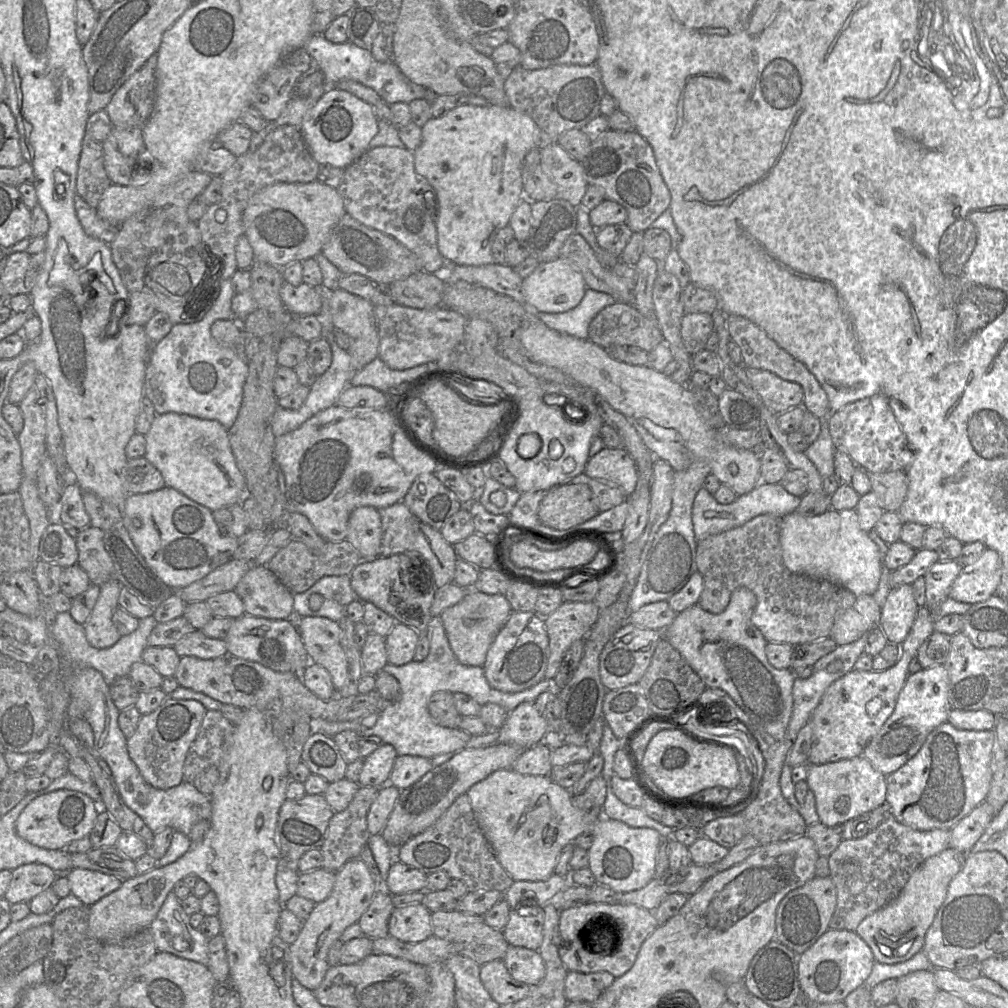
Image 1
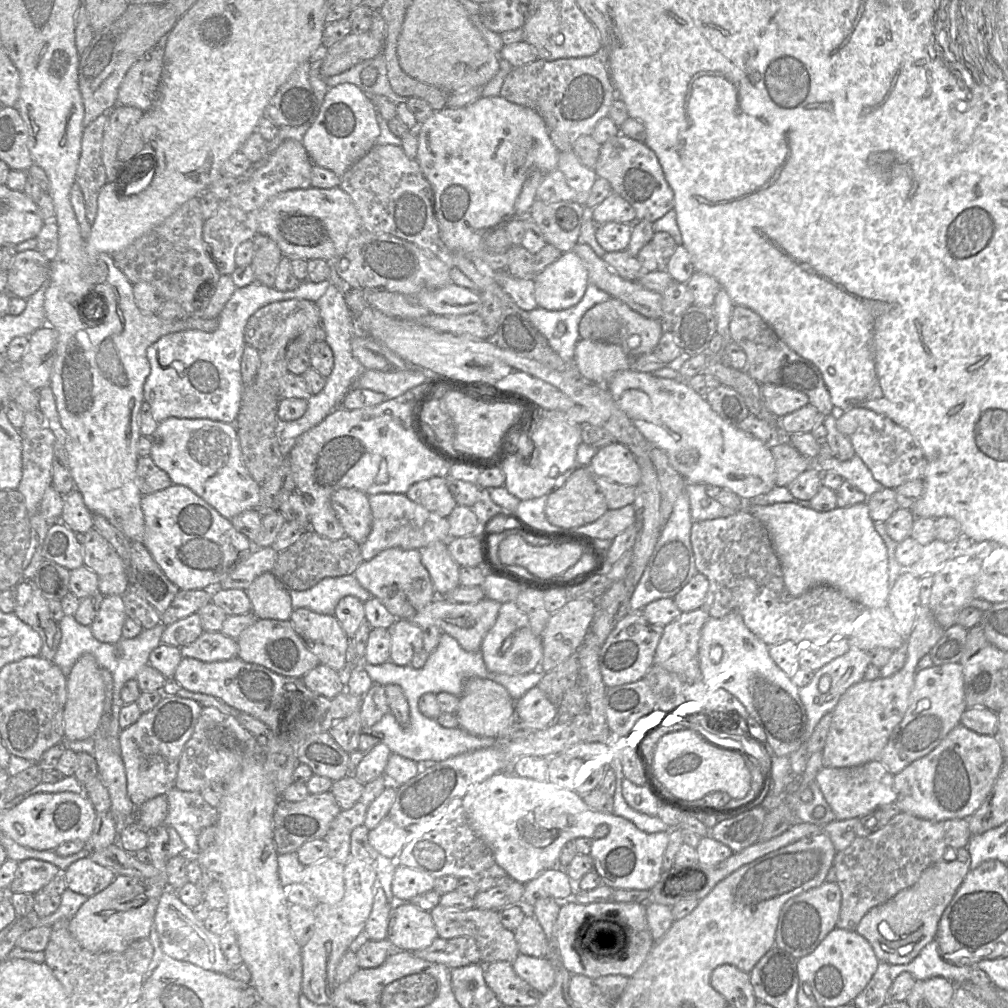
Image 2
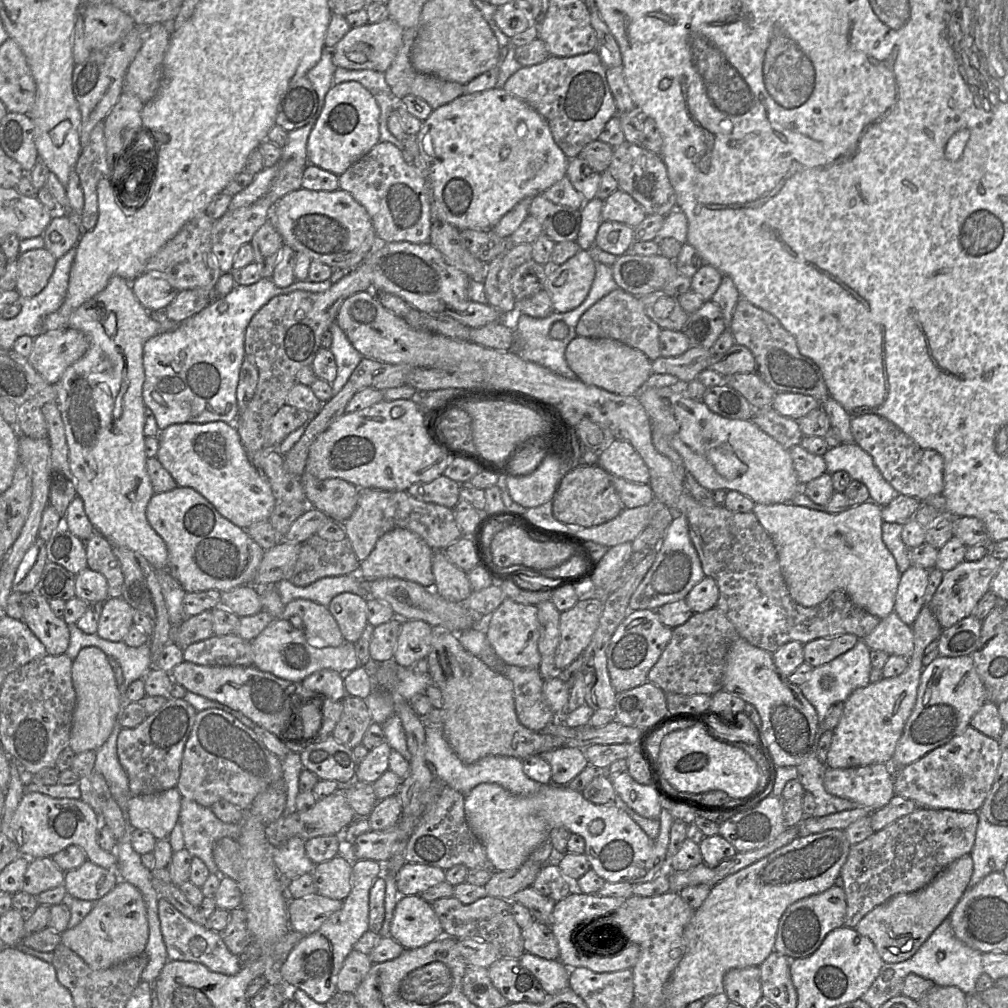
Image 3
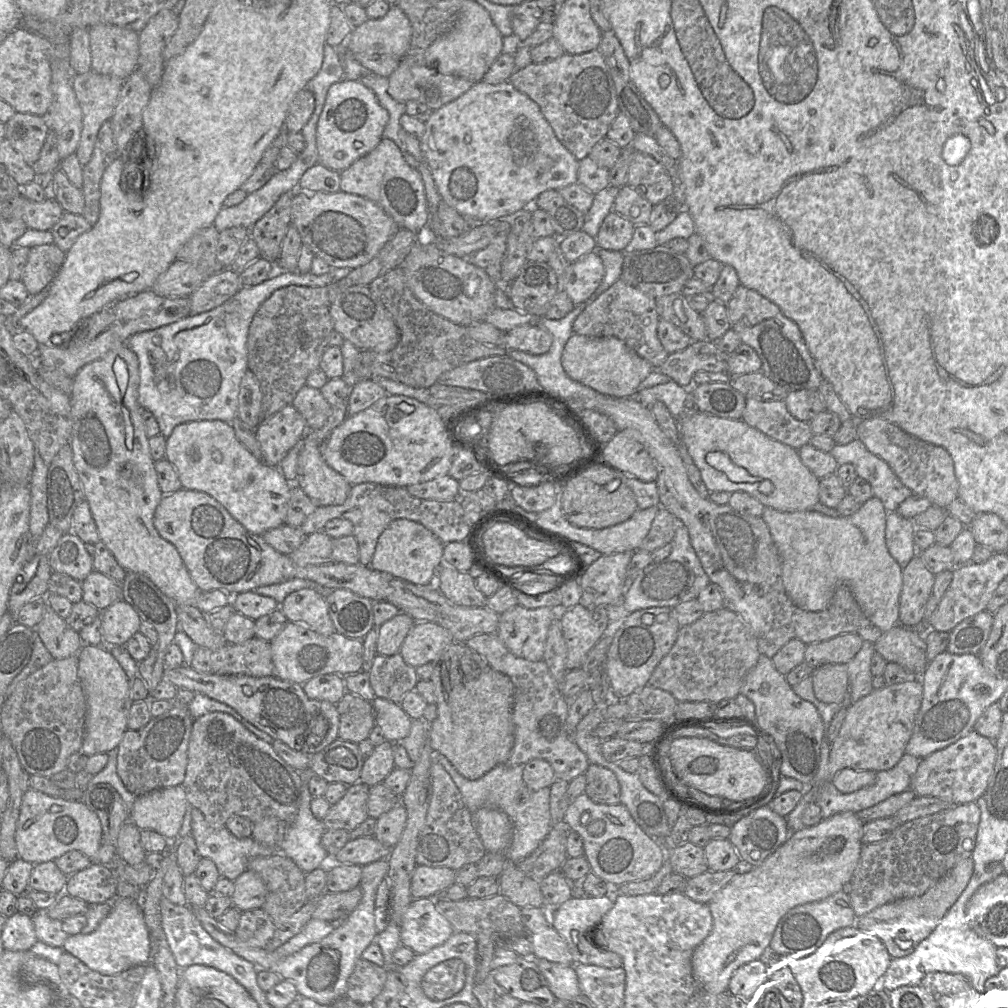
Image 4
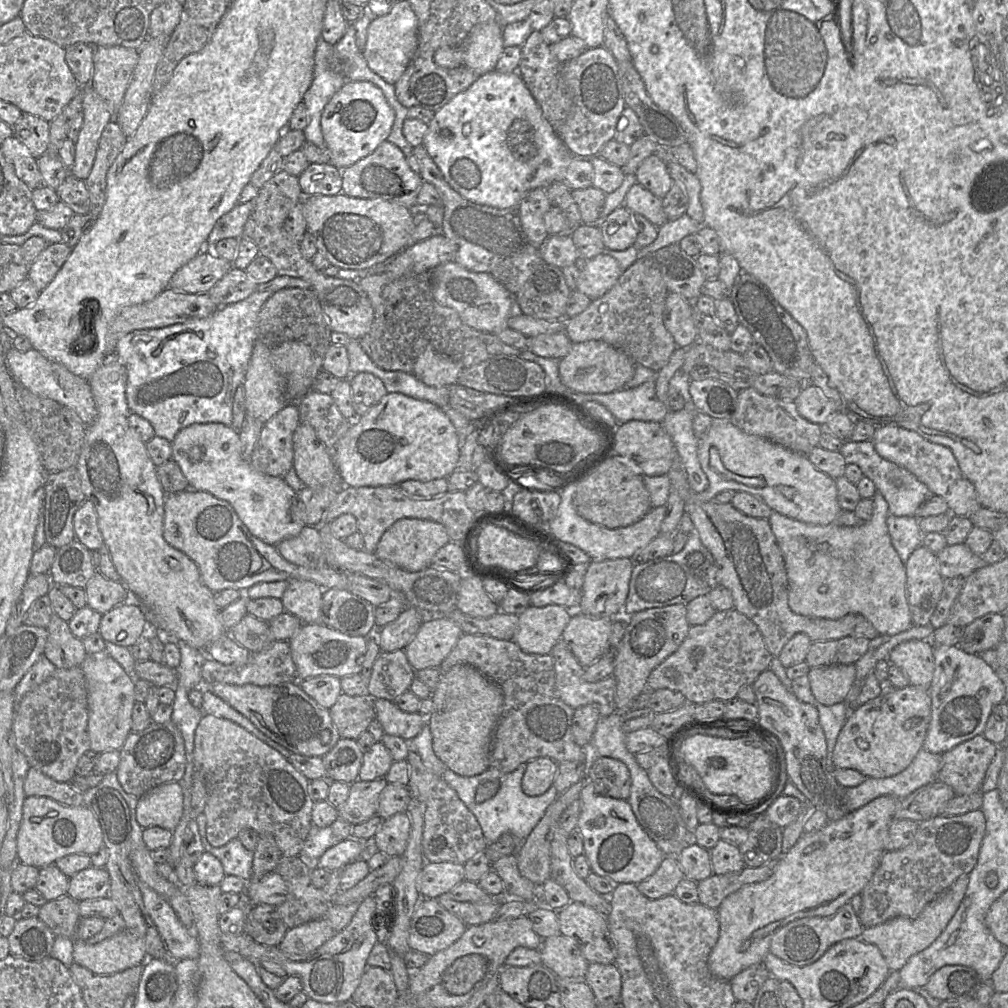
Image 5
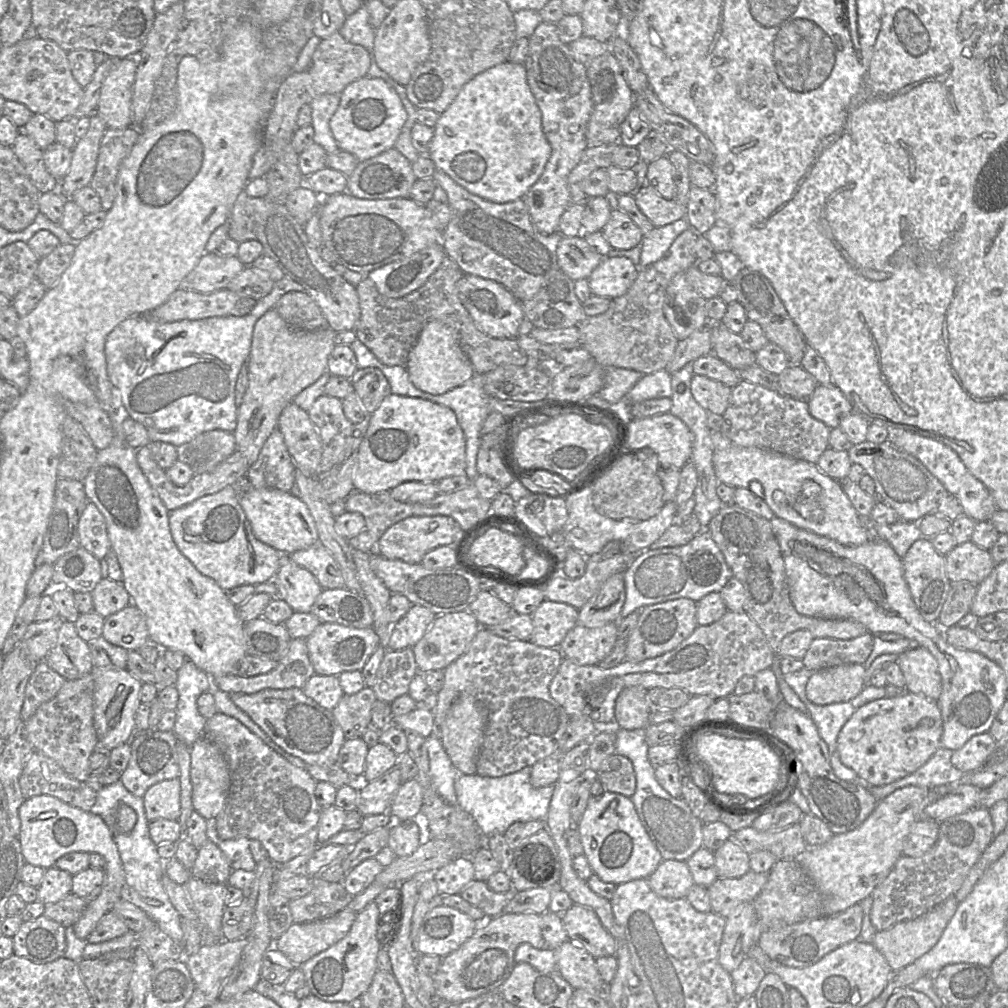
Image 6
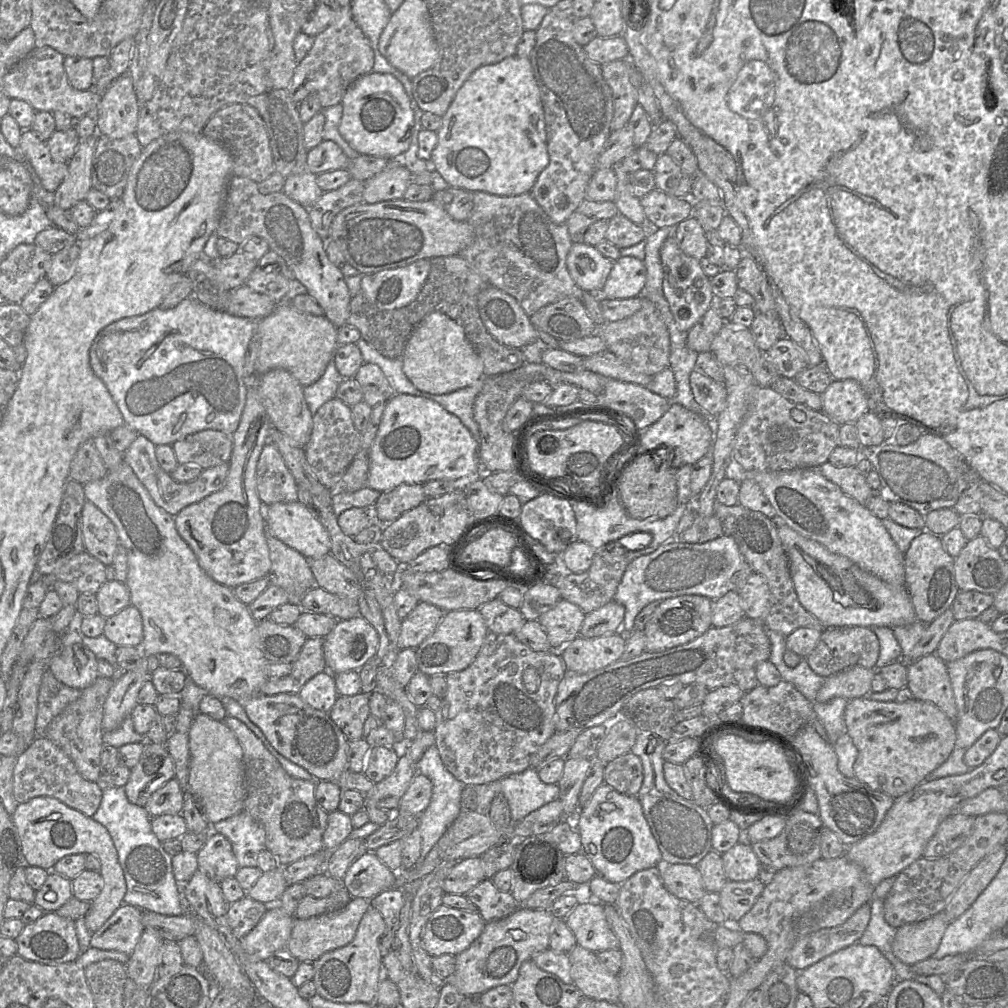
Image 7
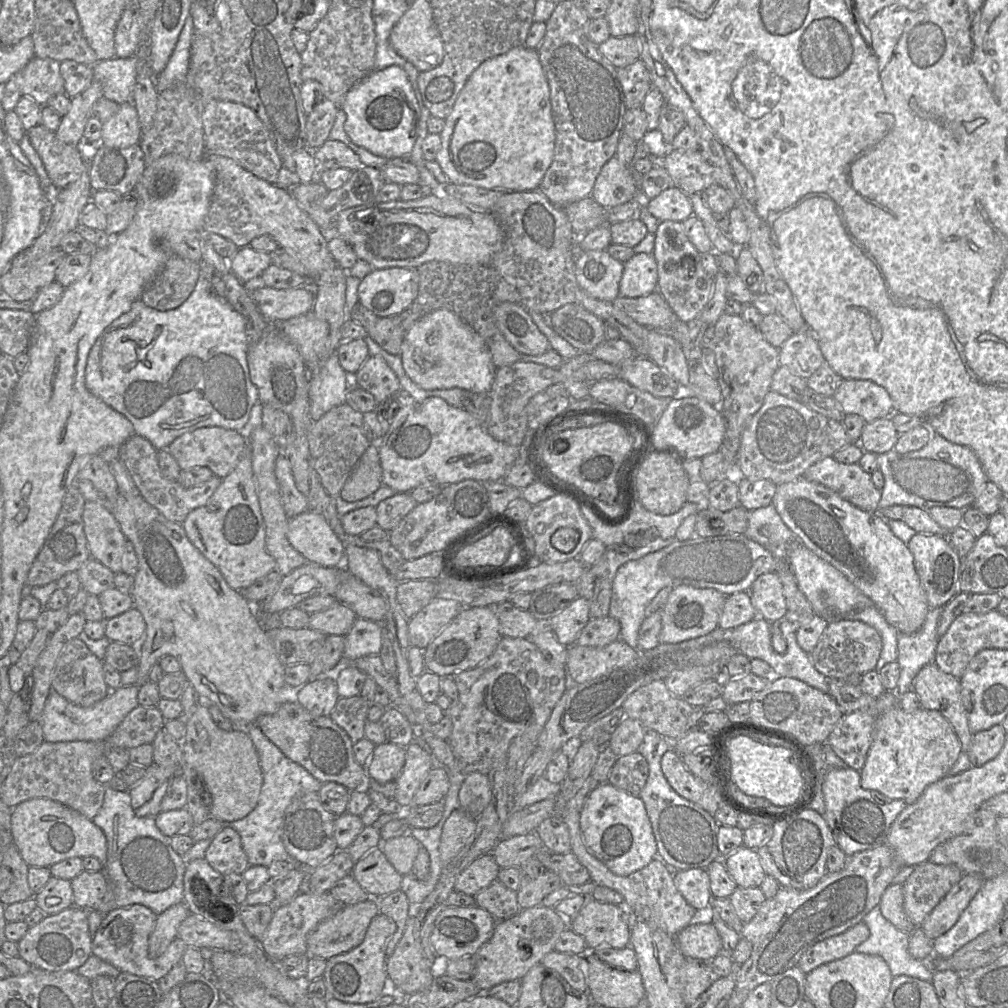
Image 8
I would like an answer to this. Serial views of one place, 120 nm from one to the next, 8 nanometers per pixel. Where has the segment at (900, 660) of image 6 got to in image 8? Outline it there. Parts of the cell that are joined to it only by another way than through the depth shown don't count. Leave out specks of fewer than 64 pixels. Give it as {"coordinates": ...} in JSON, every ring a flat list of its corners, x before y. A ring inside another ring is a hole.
{"coordinates":[[933,662,919,670,912,689,917,693,922,708,939,711,949,721,962,745,962,751,969,751,973,734,962,702,959,679,943,672]]}

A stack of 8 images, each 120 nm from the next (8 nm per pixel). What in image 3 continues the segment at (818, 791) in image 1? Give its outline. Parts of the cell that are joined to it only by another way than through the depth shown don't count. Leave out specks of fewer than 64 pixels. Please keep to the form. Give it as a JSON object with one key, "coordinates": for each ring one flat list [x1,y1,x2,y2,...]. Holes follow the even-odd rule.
{"coordinates":[[883,763,827,768,824,788,829,794,856,802,873,812,886,806,895,795,893,768]]}

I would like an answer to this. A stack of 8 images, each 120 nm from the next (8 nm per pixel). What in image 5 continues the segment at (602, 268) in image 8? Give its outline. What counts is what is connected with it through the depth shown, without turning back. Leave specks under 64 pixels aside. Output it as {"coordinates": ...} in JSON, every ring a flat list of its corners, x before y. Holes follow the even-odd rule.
{"coordinates":[[550,235,539,251,544,262,558,268,582,263,572,237,568,235]]}

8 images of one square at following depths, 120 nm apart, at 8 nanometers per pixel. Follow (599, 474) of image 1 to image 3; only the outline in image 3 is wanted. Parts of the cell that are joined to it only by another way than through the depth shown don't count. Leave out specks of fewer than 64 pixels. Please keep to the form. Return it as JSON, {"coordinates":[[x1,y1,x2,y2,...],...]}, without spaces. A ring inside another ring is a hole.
{"coordinates":[[615,439,599,453,596,465,608,474,621,477,629,482,649,484,649,469,629,442]]}

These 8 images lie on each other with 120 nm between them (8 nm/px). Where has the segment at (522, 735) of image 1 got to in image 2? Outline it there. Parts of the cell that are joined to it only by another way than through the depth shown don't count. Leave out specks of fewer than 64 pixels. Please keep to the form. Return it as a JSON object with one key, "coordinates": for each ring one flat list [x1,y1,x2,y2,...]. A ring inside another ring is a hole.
{"coordinates":[[538,687,516,701,518,720,527,728,544,730,558,723,558,708]]}

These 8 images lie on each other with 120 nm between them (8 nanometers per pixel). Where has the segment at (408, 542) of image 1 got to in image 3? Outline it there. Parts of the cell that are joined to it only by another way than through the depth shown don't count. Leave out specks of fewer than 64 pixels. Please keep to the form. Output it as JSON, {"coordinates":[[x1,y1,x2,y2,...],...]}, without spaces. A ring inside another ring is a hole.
{"coordinates":[[358,488,356,508,352,515,341,524,360,562,371,554,377,541,385,533,396,528,414,532,435,551,444,551,448,545,463,536,455,520,454,509,417,500,407,491]]}

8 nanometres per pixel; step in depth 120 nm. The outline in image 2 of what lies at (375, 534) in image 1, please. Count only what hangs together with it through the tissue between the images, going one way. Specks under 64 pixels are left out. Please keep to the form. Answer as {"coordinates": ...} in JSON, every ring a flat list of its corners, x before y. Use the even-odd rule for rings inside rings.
{"coordinates":[[340,488,331,496,331,506,345,535,363,543,372,526,372,511,368,496,353,488]]}

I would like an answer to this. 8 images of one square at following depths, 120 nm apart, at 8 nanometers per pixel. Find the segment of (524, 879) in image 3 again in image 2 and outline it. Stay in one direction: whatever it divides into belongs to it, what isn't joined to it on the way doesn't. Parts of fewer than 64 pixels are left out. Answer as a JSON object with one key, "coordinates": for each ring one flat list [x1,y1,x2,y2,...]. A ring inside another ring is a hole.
{"coordinates":[[506,877,501,884,485,891,479,891,474,897,474,907,488,910,501,910,513,904,521,904,525,884]]}

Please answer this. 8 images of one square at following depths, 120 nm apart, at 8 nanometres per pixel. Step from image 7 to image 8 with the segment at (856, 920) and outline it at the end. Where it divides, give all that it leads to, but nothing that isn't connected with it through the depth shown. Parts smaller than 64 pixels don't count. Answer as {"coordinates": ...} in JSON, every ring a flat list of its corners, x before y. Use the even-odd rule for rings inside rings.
{"coordinates":[[861,921,838,935,814,944,802,955,798,966,807,974,820,965,842,959,854,952,869,934,868,926]]}

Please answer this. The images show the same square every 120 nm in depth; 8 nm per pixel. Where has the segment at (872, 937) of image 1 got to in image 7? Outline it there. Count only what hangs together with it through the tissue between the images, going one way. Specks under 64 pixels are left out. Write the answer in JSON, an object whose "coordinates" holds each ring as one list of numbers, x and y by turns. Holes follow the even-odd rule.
{"coordinates":[[941,911,926,920,896,928,892,942,894,955,908,966,932,958,948,925]]}

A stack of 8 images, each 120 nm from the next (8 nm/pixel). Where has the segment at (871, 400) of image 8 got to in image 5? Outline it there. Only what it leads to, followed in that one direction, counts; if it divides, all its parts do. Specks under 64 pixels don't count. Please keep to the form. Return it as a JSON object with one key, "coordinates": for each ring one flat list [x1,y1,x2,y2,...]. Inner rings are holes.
{"coordinates":[[812,383,804,384,800,395,794,400,798,413,810,422,824,425,838,405,827,398,822,390]]}

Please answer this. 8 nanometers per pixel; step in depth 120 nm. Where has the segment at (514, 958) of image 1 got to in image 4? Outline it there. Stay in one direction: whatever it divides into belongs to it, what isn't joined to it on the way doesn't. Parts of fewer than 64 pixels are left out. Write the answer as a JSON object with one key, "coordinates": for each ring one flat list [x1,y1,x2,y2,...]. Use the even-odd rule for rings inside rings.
{"coordinates":[[536,959,557,1001,567,1001,582,995,573,965,562,965,545,959]]}

